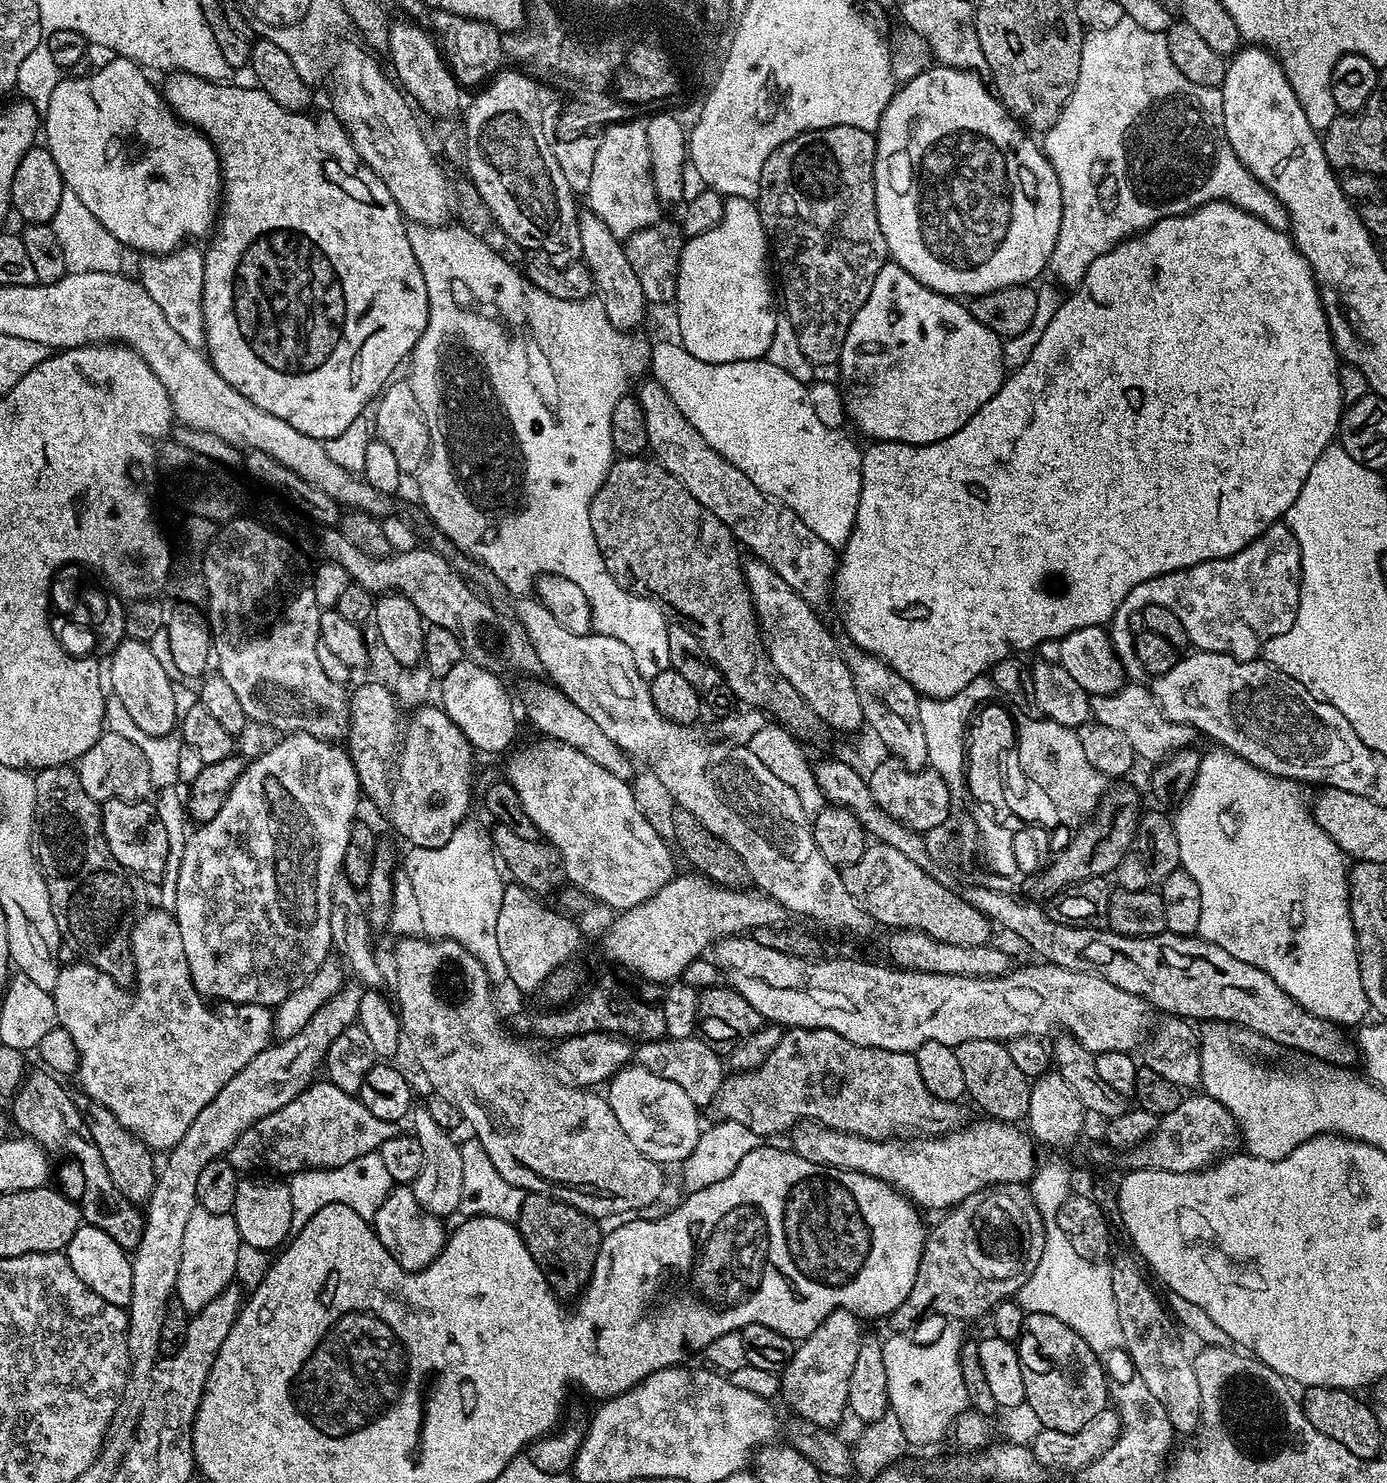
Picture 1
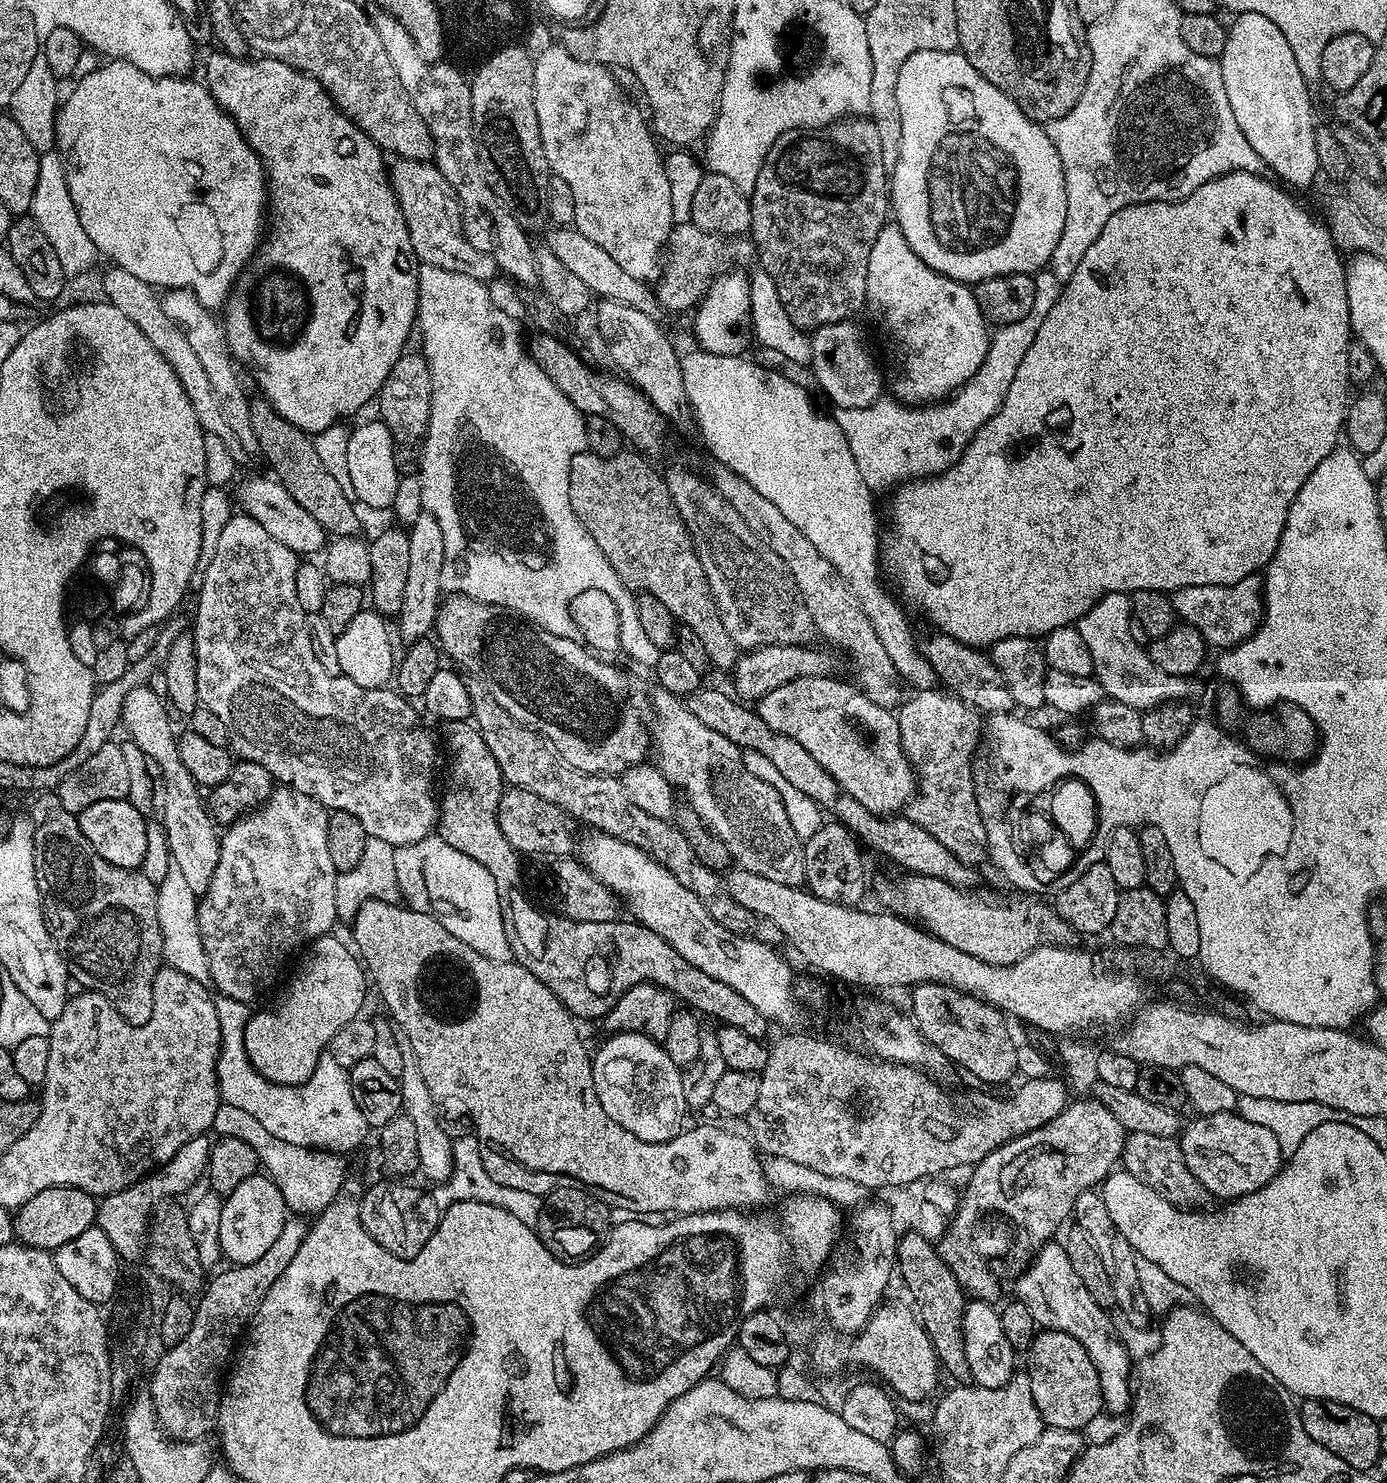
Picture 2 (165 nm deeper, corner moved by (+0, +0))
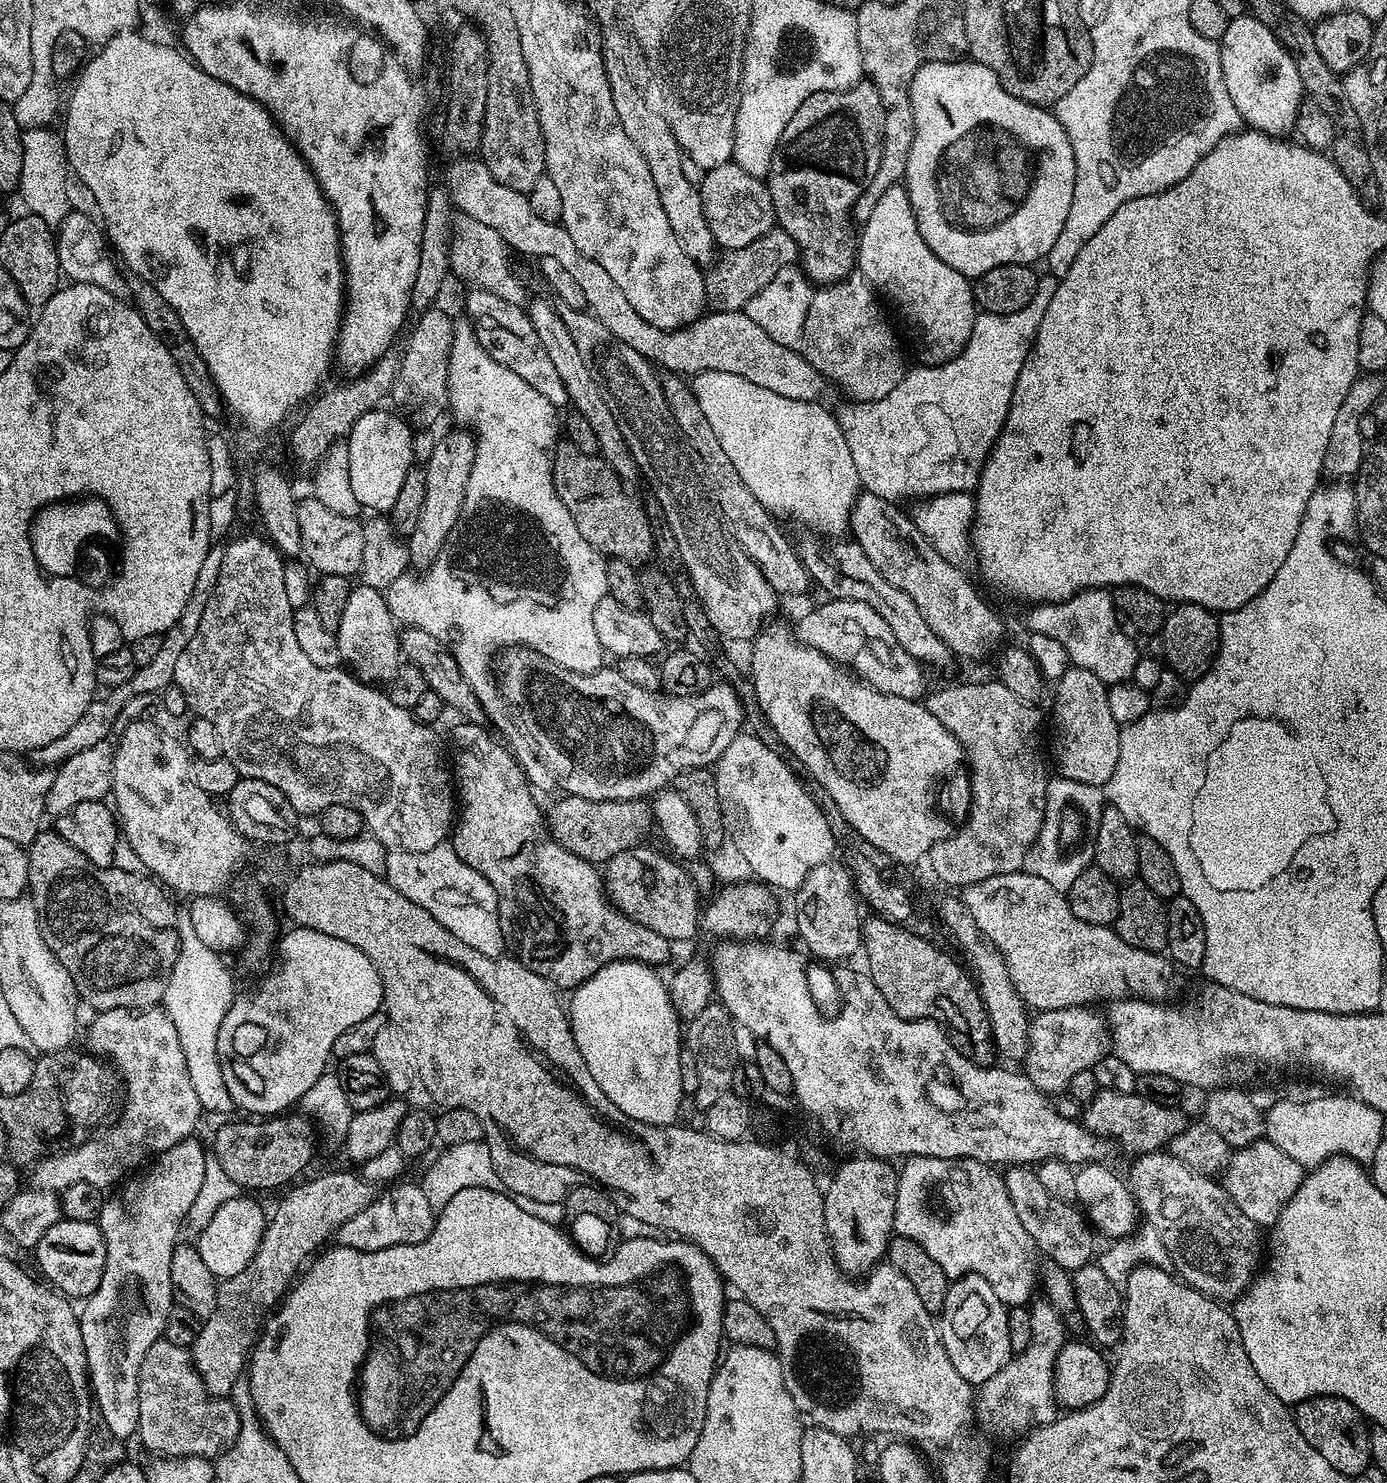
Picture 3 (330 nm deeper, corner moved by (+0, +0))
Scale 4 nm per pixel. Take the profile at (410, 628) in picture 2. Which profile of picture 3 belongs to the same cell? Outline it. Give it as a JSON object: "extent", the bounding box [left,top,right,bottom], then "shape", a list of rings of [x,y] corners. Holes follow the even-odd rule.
{"extent":[406,431,476,570],"shape":[[[471,431],[448,432],[437,439],[434,454],[430,454],[428,463],[423,465],[426,478],[426,492],[422,498],[422,510],[418,514],[418,522],[414,522],[414,530],[406,537],[408,559],[417,569],[424,570],[432,563],[437,552],[443,547],[446,536],[458,522],[466,482],[470,478],[470,470],[476,453],[476,437]]]}

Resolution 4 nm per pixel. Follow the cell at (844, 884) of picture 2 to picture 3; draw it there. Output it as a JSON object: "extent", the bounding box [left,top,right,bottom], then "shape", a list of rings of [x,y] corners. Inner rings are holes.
{"extent":[795,862,862,962],"shape":[[[829,862],[826,864],[822,864],[820,866],[814,866],[814,870],[810,870],[810,874],[806,874],[806,878],[802,882],[802,886],[795,893],[796,896],[796,928],[800,931],[800,936],[804,939],[804,944],[809,948],[810,951],[813,952],[814,955],[817,956],[820,960],[840,960],[836,962],[844,962],[847,956],[852,956],[861,951],[862,948],[862,915],[860,916],[860,912],[856,909],[856,904],[858,905],[858,895],[856,893],[856,887],[853,884],[852,873],[848,870],[847,867],[843,863],[836,864],[837,862]]]}

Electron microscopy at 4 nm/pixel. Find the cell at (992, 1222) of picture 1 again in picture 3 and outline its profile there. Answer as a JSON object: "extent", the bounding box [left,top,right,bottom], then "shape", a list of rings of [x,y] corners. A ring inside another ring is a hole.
{"extent":[1082,1089,1190,1154],"shape":[[[1100,1089],[1094,1094],[1089,1104],[1083,1105],[1082,1122],[1099,1136],[1107,1136],[1109,1140],[1120,1144],[1131,1154],[1158,1152],[1167,1149],[1168,1143],[1182,1134],[1190,1123],[1190,1116],[1183,1112],[1183,1107],[1162,1106],[1158,1102],[1150,1102],[1150,1098],[1142,1098],[1138,1093],[1118,1094],[1118,1090]]]}

